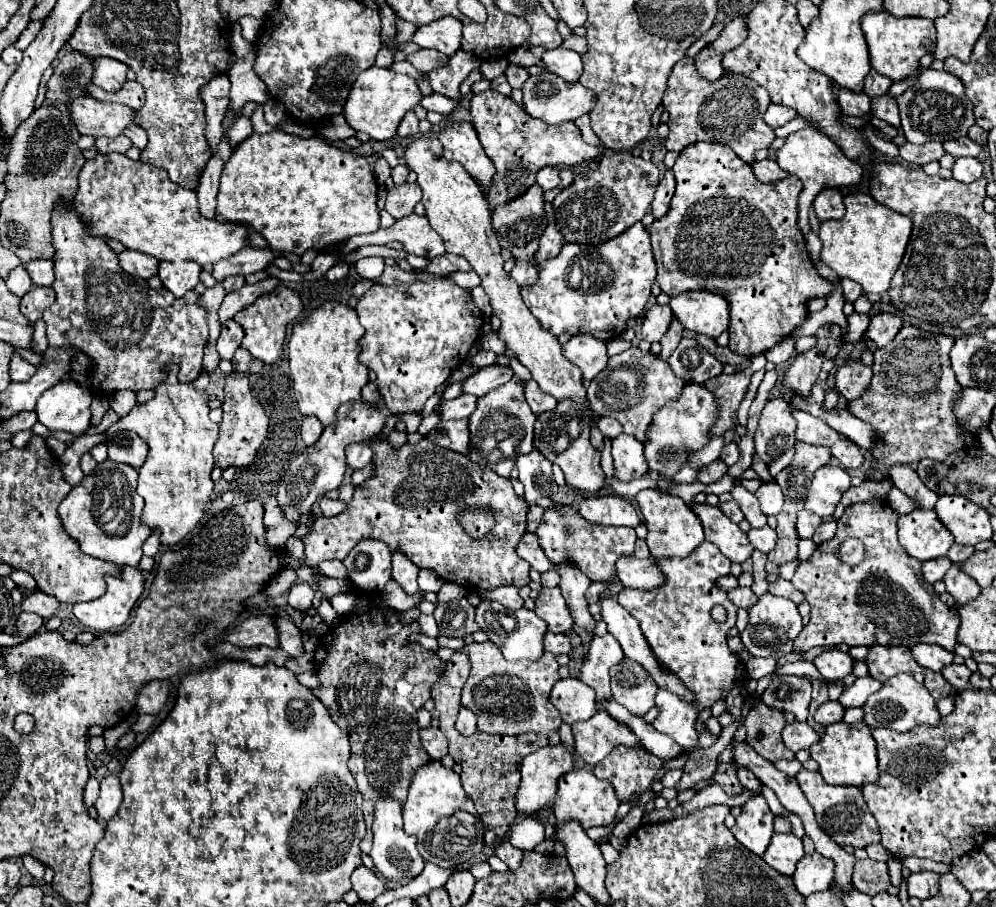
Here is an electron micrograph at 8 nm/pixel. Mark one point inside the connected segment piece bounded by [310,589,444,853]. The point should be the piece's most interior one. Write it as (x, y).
(373, 680)

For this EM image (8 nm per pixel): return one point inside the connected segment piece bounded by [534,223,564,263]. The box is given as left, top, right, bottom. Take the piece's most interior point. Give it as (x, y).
(550, 243)

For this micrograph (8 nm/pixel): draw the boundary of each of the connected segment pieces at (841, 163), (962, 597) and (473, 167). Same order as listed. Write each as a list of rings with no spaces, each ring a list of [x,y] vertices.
[[[802,129],[796,133],[790,133],[786,139],[786,145],[782,149],[778,149],[778,157],[776,163],[796,175],[803,183],[803,189],[798,202],[798,226],[804,235],[811,231],[809,224],[809,209],[812,205],[814,197],[818,191],[826,189],[826,187],[838,187],[838,185],[858,185],[864,173],[864,167],[858,161],[852,161],[844,155],[844,151],[840,149],[840,145],[834,145],[834,141],[826,135],[820,133],[816,129]]]
[[[960,563],[952,565],[952,569],[944,575],[944,583],[956,603],[968,603],[980,593],[980,585],[976,585],[976,581],[972,581],[972,577],[968,577],[964,569],[960,569]]]
[[[452,123],[440,133],[440,143],[444,147],[444,157],[448,161],[458,161],[468,175],[486,191],[492,185],[496,169],[490,157],[480,145],[478,133],[472,123]]]

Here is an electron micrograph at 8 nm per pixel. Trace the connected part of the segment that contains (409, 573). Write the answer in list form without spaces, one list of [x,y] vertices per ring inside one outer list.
[[[398,551],[392,553],[392,579],[394,579],[408,595],[414,595],[416,591],[420,591],[420,589],[418,589],[418,583],[416,583],[418,573],[420,573],[420,569],[418,569],[406,555],[402,555],[402,553],[398,553]]]

